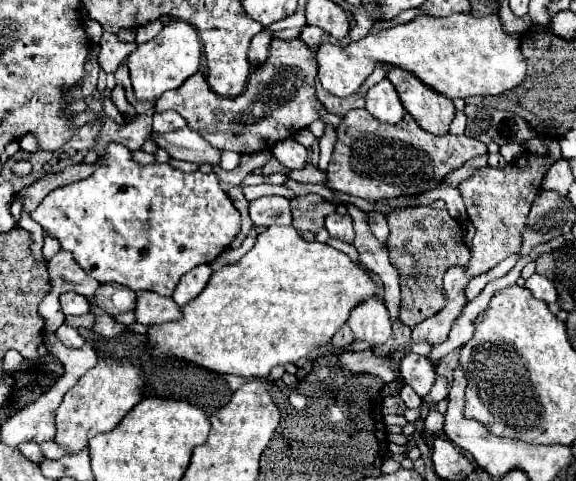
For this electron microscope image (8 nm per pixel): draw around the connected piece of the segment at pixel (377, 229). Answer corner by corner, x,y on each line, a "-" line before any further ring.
370,212
366,222
368,222
368,226
370,226
370,232
372,232
380,242
386,242
386,238
388,238
386,216
382,216
380,212

